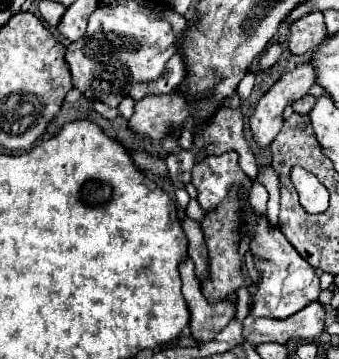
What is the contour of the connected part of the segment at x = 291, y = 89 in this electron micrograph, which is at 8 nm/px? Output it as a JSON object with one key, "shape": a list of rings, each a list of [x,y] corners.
{"shape":[[[310,61],[296,65],[258,101],[256,111],[250,117],[250,127],[260,147],[270,145],[276,133],[282,129],[282,113],[286,105],[292,105],[308,95],[310,87],[316,83],[316,71],[312,67],[314,65]]]}

